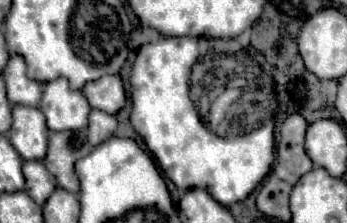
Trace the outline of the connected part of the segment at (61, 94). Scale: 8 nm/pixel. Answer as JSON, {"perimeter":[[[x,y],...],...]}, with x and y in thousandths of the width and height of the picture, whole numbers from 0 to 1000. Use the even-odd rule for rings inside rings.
{"perimeter":[[[156,359],[127,386],[115,484],[144,583],[242,583],[254,556],[254,448],[231,404],[202,404],[190,359]]]}

